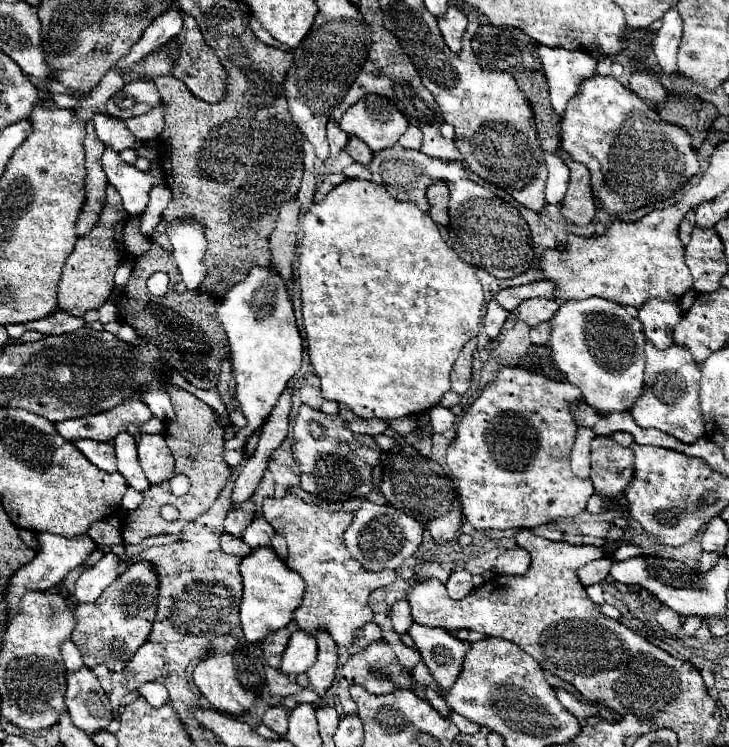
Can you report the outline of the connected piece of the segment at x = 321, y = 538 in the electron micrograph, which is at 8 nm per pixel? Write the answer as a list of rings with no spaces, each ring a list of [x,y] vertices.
[[[287,494],[279,500],[263,500],[263,516],[275,528],[275,532],[287,540],[287,566],[305,580],[303,602],[293,612],[293,622],[297,628],[309,634],[325,630],[339,646],[351,646],[357,640],[359,630],[373,620],[373,612],[367,604],[369,594],[375,588],[389,586],[397,578],[397,572],[369,572],[367,568],[361,568],[353,556],[349,556],[343,542],[343,532],[351,524],[353,512],[329,512],[317,504],[303,502],[295,494]]]

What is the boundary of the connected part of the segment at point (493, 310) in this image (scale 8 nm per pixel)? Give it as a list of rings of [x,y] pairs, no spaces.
[[[495,300],[489,302],[487,306],[487,314],[485,314],[485,332],[489,338],[495,338],[499,334],[499,330],[503,328],[505,320],[507,320],[509,312],[505,312],[505,308],[501,308],[501,304],[497,304]]]

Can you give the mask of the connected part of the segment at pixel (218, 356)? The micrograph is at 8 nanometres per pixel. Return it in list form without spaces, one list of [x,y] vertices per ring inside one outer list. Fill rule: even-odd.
[[[151,244],[151,250],[145,252],[135,260],[135,268],[131,274],[129,284],[125,286],[121,298],[119,298],[119,318],[137,330],[139,336],[147,336],[159,346],[165,346],[169,350],[173,368],[181,372],[193,386],[209,390],[215,388],[219,378],[219,366],[221,360],[229,354],[229,344],[225,340],[225,330],[221,324],[217,324],[217,298],[207,296],[203,292],[183,292],[177,294],[173,286],[181,282],[179,268],[169,252],[165,252],[159,244]],[[155,272],[169,274],[169,290],[165,296],[157,298],[151,292],[147,292],[147,278]]]

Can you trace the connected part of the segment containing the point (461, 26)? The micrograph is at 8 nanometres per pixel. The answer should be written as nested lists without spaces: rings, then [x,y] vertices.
[[[449,6],[445,16],[441,16],[439,20],[439,30],[445,38],[445,44],[453,48],[453,52],[461,50],[461,36],[465,32],[465,26],[467,26],[467,16],[455,6]]]

